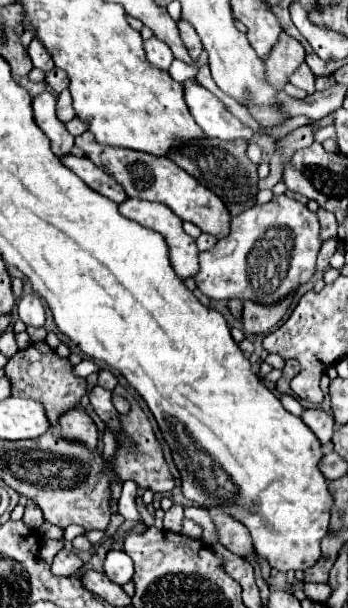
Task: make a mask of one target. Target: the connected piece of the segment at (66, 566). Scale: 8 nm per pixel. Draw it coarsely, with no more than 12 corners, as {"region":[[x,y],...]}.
{"region":[[59,551],[53,575],[75,575],[83,561],[71,551]]}

